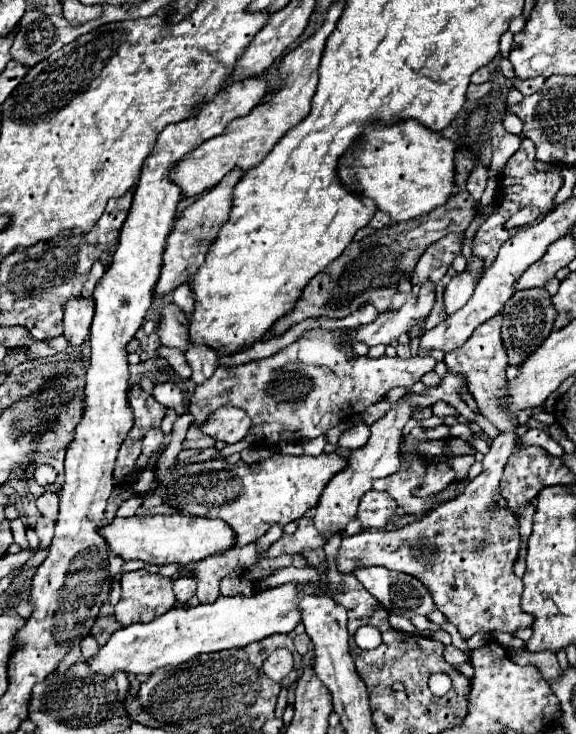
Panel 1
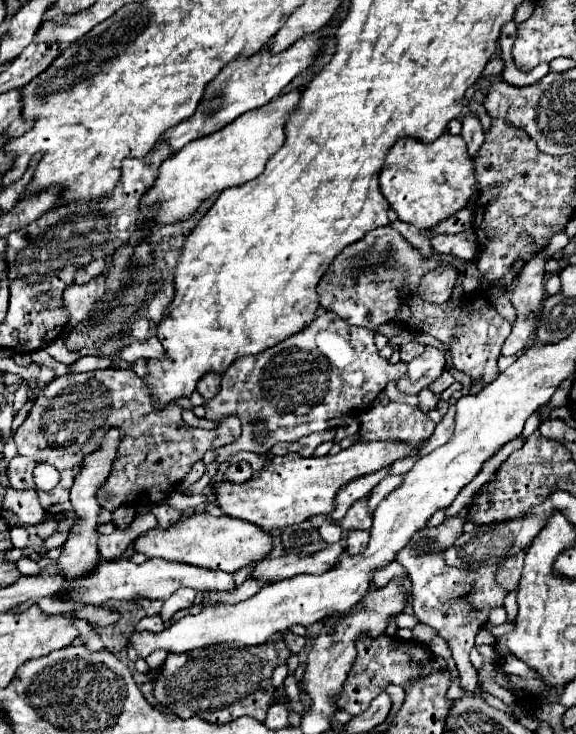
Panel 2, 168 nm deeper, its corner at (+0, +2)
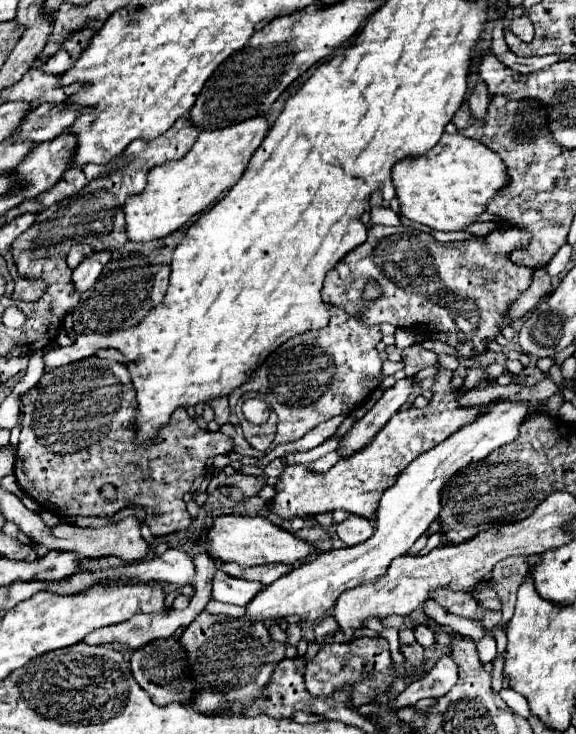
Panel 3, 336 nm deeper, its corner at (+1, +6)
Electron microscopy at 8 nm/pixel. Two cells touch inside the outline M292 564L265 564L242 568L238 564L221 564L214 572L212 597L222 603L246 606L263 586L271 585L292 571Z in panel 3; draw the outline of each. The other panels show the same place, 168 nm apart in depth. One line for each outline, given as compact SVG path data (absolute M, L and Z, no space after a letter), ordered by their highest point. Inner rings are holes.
M221 564L221 569L230 577L236 577L246 581L257 581L262 586L271 585L280 577L292 571L292 564L265 564L253 566L253 568L242 568L238 564Z
M219 565L214 572L212 581L212 597L222 603L246 606L259 590L263 589L262 584L257 581L246 581L230 577L222 571Z

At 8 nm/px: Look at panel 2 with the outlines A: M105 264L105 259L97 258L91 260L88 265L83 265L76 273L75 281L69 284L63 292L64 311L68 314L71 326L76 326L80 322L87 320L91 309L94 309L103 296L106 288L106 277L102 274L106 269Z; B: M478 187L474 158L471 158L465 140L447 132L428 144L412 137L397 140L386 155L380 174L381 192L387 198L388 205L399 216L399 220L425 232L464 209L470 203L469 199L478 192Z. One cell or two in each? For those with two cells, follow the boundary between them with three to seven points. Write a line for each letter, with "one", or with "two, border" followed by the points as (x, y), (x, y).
A: two, border (101, 274), (97, 274), (83, 284), (74, 282)
B: one

